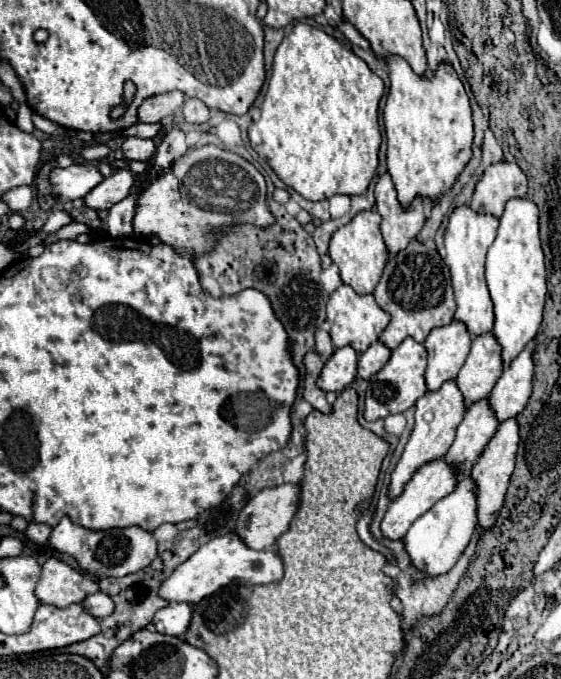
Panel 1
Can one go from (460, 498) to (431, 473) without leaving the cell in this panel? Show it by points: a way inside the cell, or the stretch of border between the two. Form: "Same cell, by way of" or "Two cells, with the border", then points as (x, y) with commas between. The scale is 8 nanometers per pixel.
Two cells, with the border (402, 541), (411, 525), (421, 515), (427, 513), (429, 509), (435, 506), (435, 503), (438, 503), (453, 492), (460, 478)

